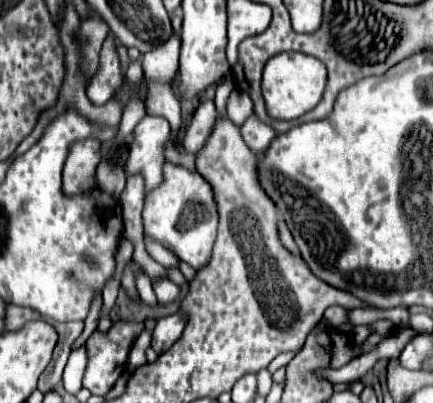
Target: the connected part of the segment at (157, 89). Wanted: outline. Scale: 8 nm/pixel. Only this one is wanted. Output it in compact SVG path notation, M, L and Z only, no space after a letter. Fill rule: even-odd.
M173 36L165 46L151 50L141 56L143 76L147 78L149 96L147 96L147 114L165 116L177 136L183 128L181 122L181 102L173 94L171 84L177 76L177 62L179 62L179 36Z

